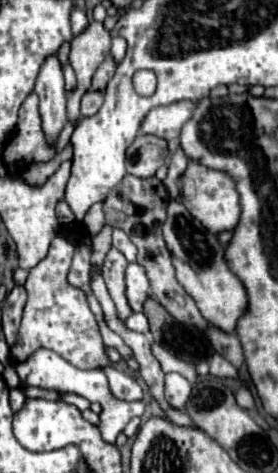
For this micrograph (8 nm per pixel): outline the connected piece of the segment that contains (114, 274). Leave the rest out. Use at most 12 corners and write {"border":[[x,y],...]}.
{"border":[[111,247],[101,267],[123,321],[133,313],[125,301],[123,253]]}

